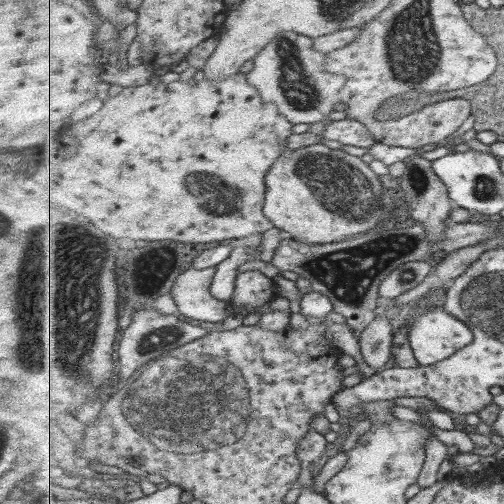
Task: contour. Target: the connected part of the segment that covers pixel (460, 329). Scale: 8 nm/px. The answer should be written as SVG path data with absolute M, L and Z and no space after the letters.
M444 305L428 309L415 320L413 326L412 334L408 339L417 360L422 365L435 365L446 361L475 341L473 327L466 320L463 321L456 314L451 313Z

